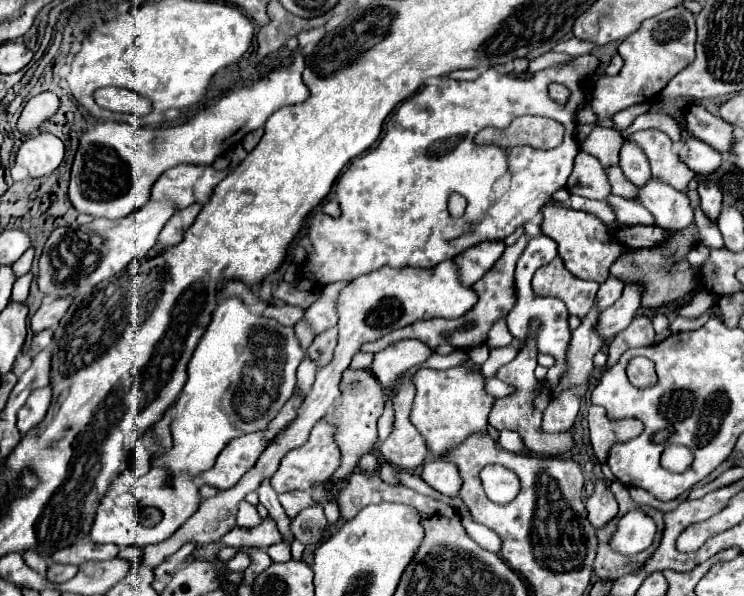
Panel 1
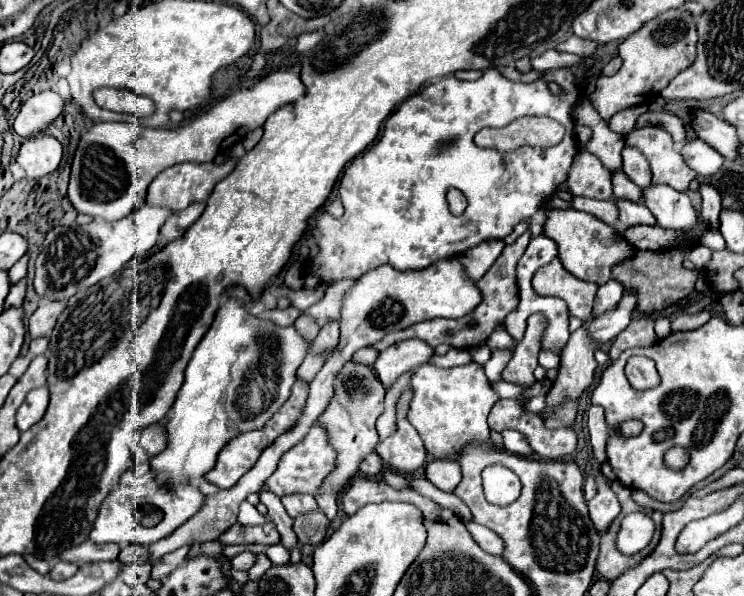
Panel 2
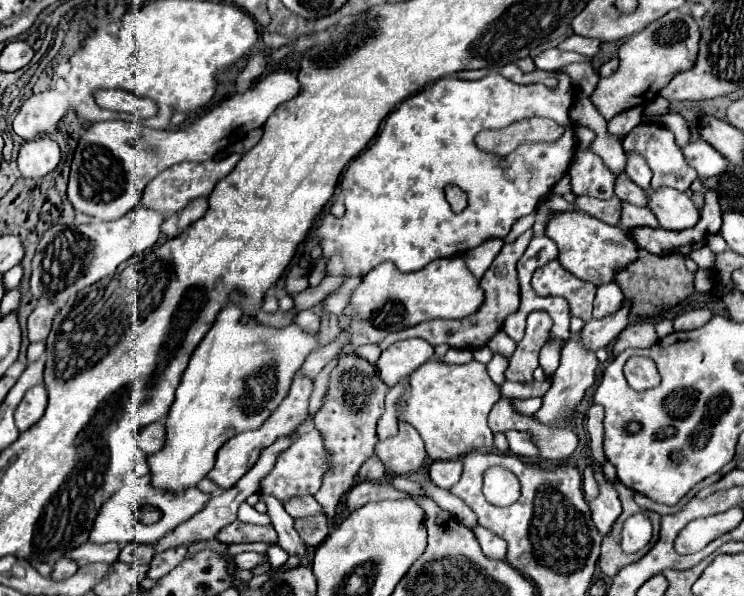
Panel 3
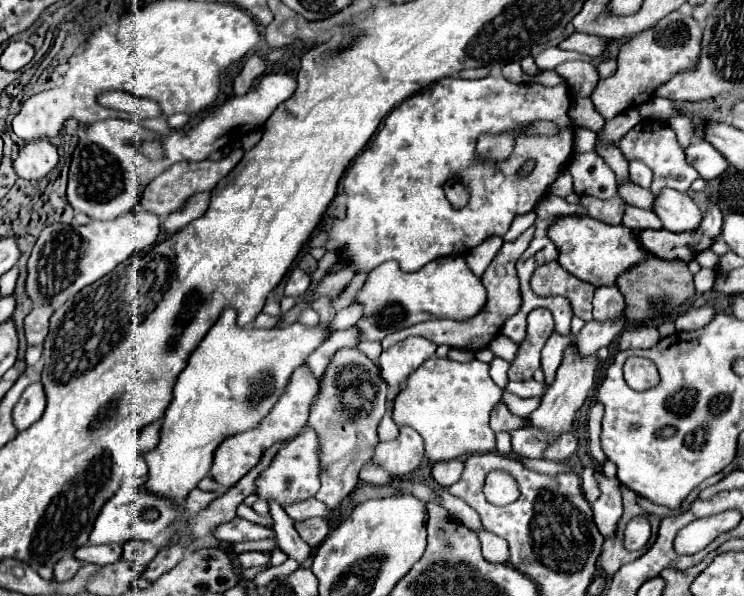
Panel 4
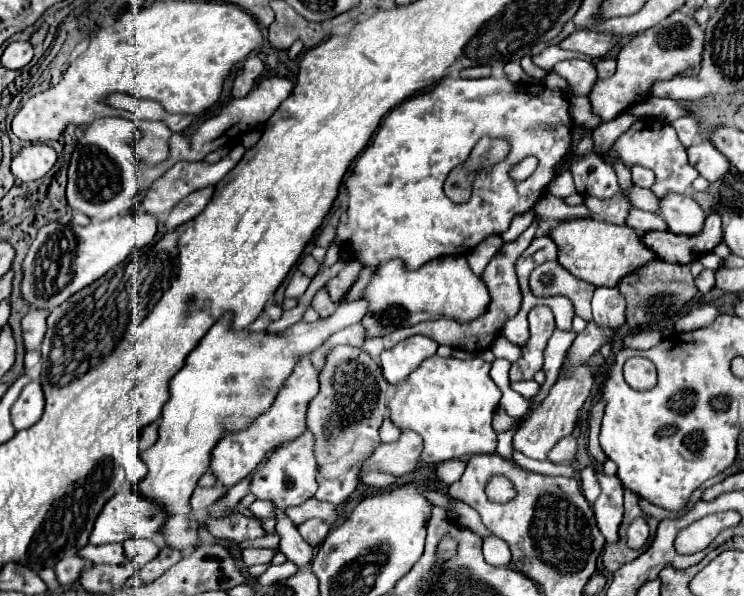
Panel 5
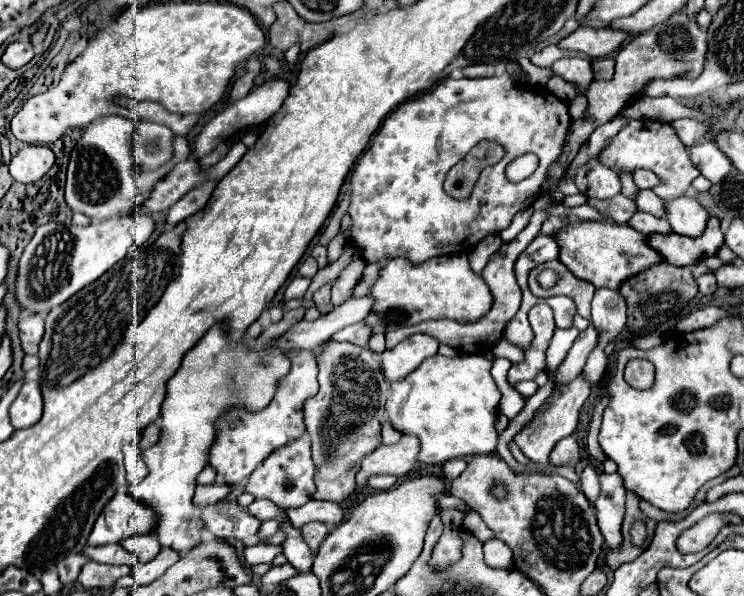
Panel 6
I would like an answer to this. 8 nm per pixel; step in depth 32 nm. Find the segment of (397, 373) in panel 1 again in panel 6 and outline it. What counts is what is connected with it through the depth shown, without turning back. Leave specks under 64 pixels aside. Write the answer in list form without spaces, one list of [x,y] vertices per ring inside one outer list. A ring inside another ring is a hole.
[[[414,334],[406,338],[404,342],[400,342],[396,348],[384,350],[382,368],[384,368],[386,378],[390,378],[392,382],[402,380],[412,370],[416,370],[422,364],[422,360],[434,356],[438,352],[438,346],[440,342],[434,336]]]

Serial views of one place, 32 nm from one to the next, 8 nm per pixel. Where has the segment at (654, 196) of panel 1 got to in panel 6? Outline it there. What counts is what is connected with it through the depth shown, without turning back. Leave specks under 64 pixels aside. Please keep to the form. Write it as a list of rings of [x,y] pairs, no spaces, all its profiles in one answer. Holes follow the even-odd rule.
[[[680,196],[672,202],[666,202],[666,218],[676,234],[696,238],[706,230],[710,214],[688,196]]]

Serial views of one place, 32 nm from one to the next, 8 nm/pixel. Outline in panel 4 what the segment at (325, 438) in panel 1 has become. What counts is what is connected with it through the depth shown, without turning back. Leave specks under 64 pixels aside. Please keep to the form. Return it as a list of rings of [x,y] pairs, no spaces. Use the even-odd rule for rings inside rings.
[[[308,428],[306,432],[302,432],[276,452],[270,466],[262,470],[260,476],[254,480],[254,494],[260,500],[276,500],[282,508],[286,508],[290,504],[314,496],[314,492],[320,486],[318,472],[320,472],[320,462],[316,460],[316,432]]]

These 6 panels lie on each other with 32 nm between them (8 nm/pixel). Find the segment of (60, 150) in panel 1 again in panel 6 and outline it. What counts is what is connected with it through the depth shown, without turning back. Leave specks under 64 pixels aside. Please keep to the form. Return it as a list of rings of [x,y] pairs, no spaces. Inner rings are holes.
[[[32,144],[20,148],[18,154],[12,156],[8,168],[10,168],[10,176],[16,182],[30,184],[40,180],[50,170],[52,164],[54,164],[54,152],[48,146]]]

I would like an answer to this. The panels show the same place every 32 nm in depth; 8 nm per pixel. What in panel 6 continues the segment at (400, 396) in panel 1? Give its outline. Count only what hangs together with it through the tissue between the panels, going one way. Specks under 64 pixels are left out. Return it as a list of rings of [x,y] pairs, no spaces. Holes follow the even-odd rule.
[[[404,434],[400,442],[392,446],[378,446],[372,454],[364,456],[362,466],[356,474],[356,490],[362,490],[366,486],[366,478],[376,474],[392,474],[392,476],[406,476],[416,466],[420,442],[416,436]]]

